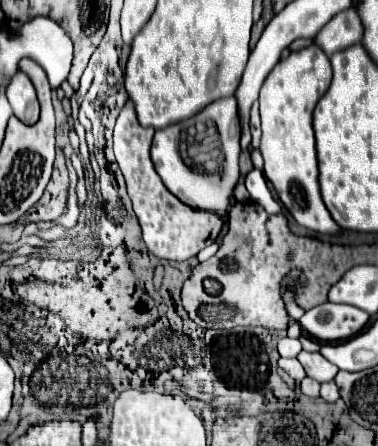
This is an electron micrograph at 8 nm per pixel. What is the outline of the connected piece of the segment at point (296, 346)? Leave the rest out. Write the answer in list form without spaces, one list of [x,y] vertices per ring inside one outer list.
[[[284,337],[278,341],[278,353],[282,357],[296,357],[298,351],[302,351],[302,345],[298,339],[290,339],[290,337]]]

